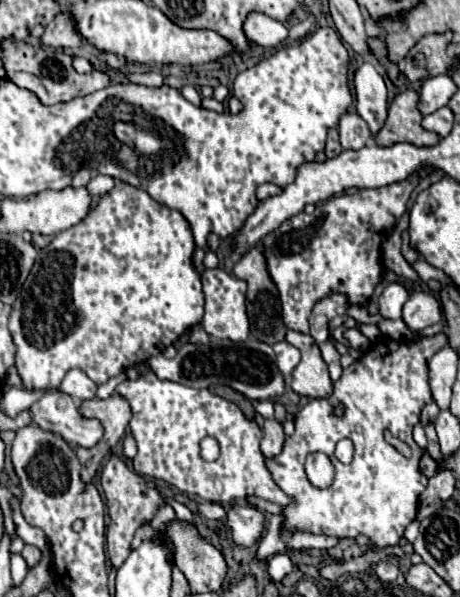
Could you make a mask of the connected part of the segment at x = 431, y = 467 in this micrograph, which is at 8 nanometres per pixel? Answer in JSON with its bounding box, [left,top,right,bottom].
[419,451,439,477]

